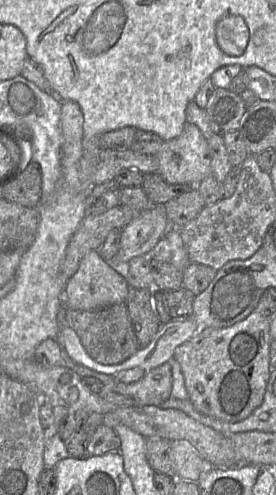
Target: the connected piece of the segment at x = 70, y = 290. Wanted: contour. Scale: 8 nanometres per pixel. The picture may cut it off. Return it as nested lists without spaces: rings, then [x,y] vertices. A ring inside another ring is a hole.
[[[91,250],[80,261],[76,273],[66,282],[63,290],[63,306],[72,310],[98,310],[125,303],[128,291],[127,280],[110,267],[100,256],[99,250]]]

